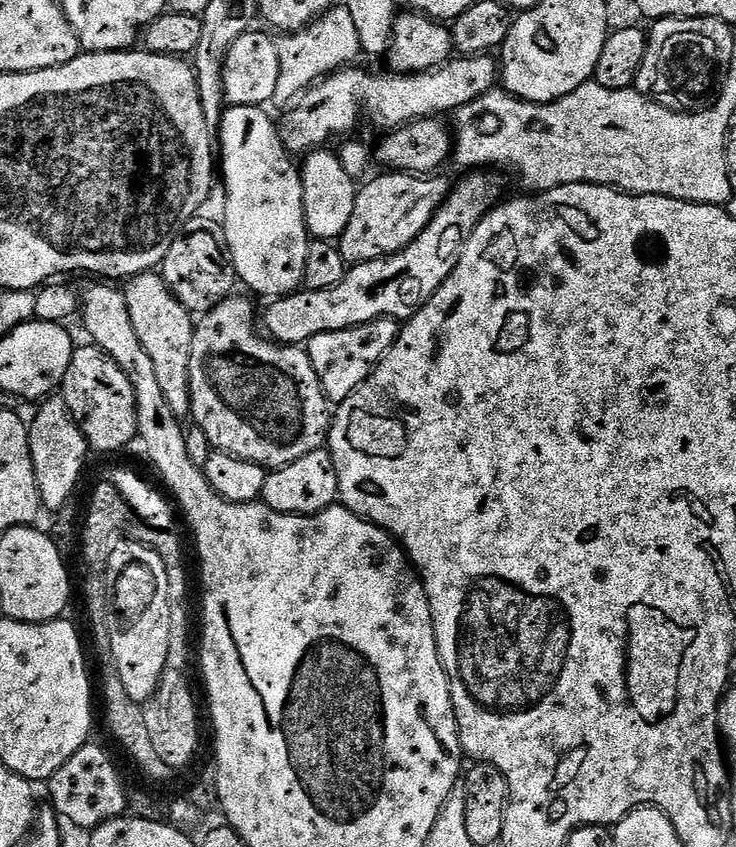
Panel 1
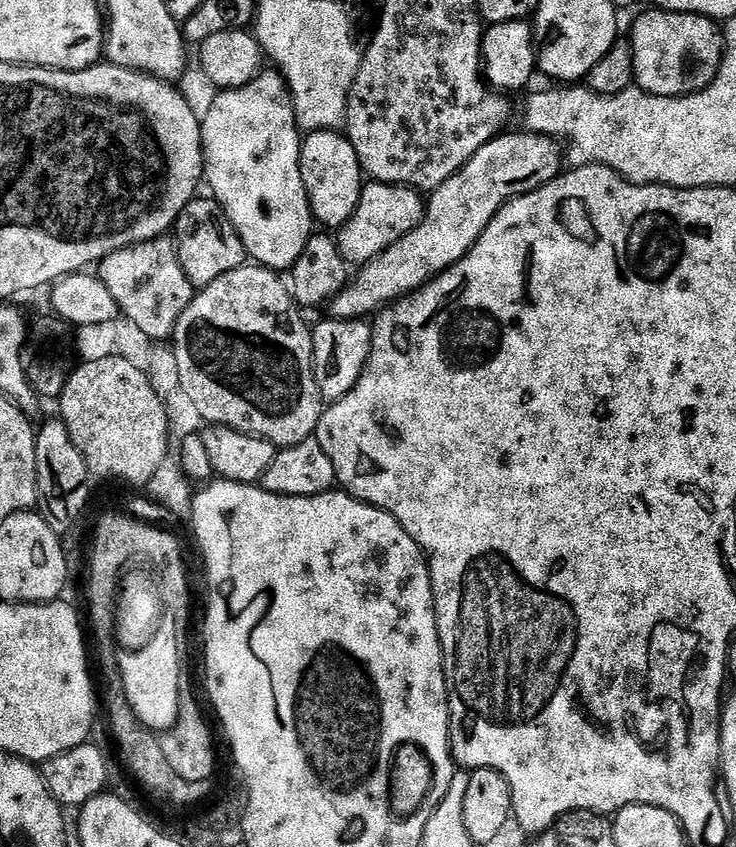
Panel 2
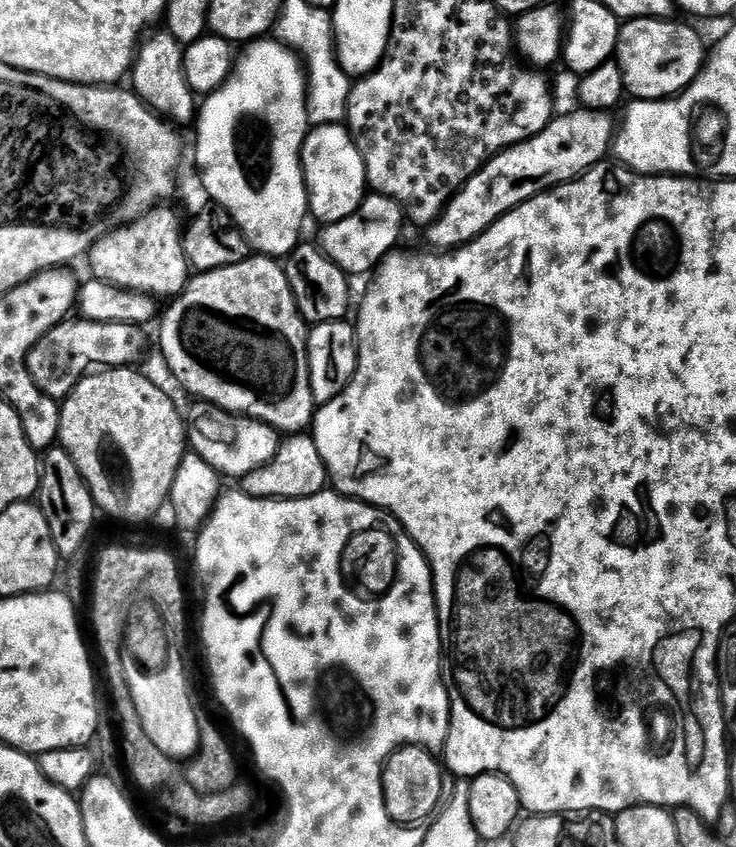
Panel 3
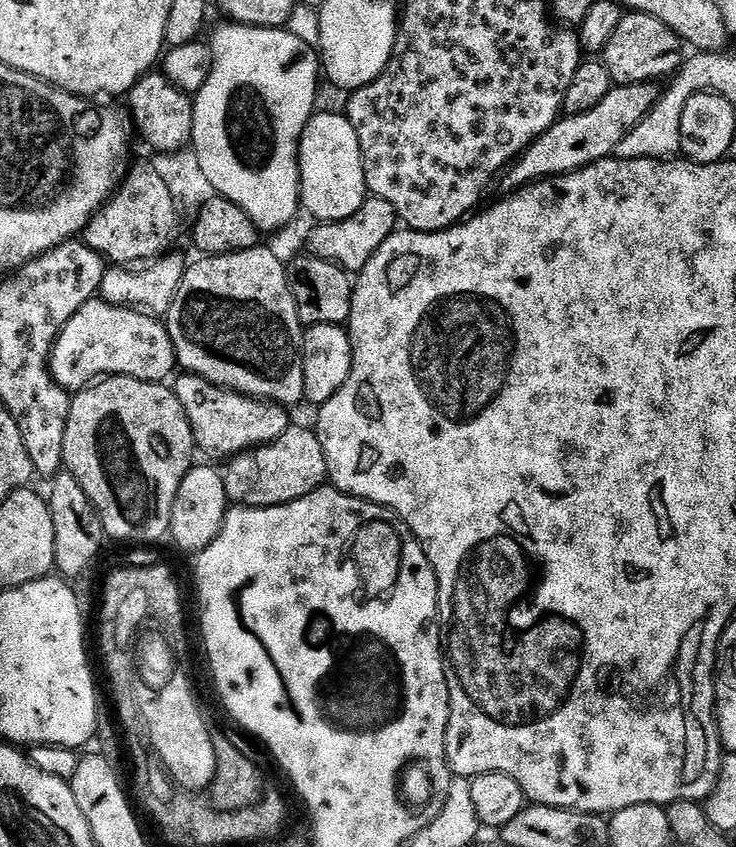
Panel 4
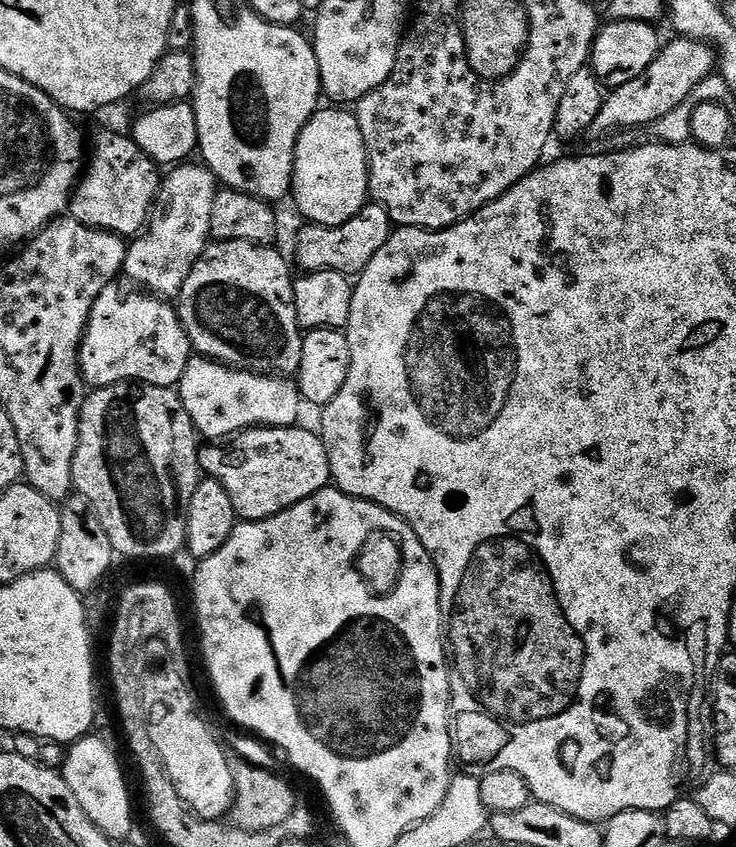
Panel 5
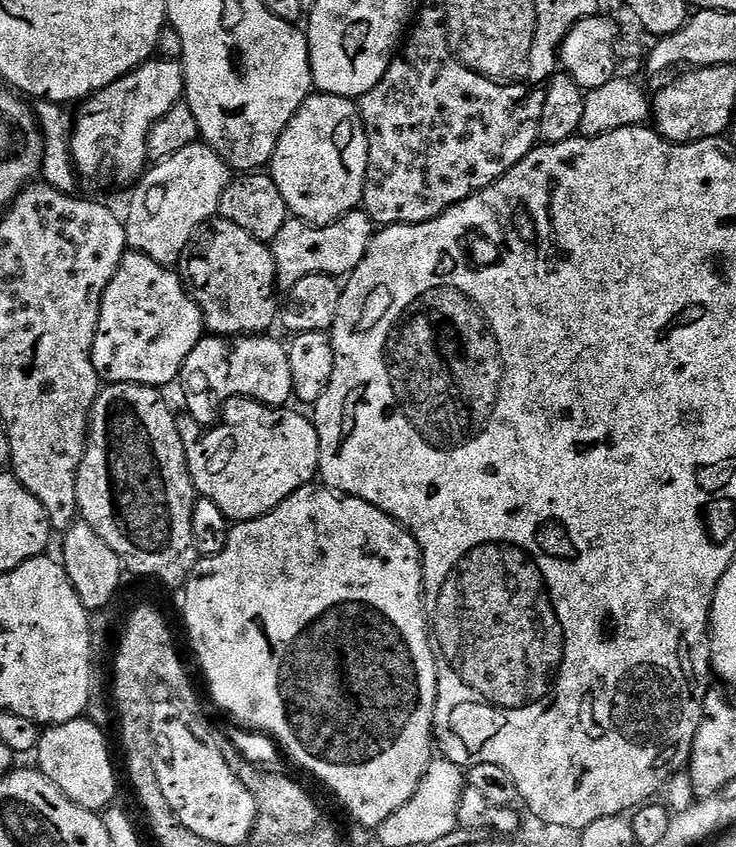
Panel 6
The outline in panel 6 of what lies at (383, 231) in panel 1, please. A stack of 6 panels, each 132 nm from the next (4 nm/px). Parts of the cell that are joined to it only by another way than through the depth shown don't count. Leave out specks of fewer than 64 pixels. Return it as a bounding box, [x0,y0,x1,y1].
[271,210,374,289]

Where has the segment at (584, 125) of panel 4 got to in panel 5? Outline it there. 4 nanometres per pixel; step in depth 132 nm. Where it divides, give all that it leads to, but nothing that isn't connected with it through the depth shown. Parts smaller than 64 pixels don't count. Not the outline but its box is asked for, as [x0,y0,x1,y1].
[596,39,718,132]

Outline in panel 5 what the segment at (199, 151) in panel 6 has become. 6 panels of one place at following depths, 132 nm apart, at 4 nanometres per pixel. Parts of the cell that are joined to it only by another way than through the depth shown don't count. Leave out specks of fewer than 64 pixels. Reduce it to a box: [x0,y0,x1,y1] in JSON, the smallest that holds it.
[123,162,218,298]

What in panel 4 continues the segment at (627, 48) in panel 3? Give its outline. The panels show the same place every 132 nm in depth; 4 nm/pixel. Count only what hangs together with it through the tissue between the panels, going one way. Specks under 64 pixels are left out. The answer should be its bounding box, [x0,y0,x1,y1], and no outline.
[602,11,682,84]

